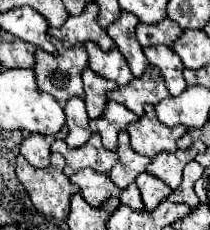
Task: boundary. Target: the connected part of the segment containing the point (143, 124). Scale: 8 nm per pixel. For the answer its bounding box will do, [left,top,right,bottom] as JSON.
[127,106,187,156]

